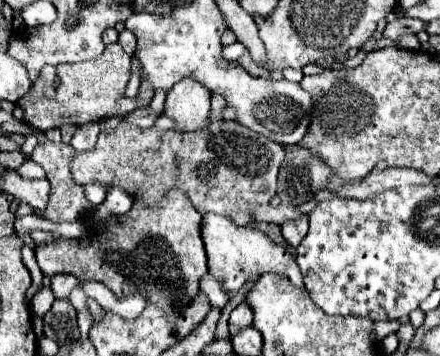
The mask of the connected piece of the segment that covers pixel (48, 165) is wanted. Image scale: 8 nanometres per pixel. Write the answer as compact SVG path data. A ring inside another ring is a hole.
M45 142L45 144L37 144L37 148L33 150L31 158L41 164L45 168L45 174L51 182L51 200L47 204L47 208L41 212L43 218L49 218L53 222L73 222L73 220L79 220L79 212L85 212L85 220L91 222L91 212L93 212L93 206L91 202L85 198L85 192L83 192L83 186L75 184L73 182L73 176L71 176L71 170L69 170L69 164L75 156L75 150L71 144L55 144L55 142Z

